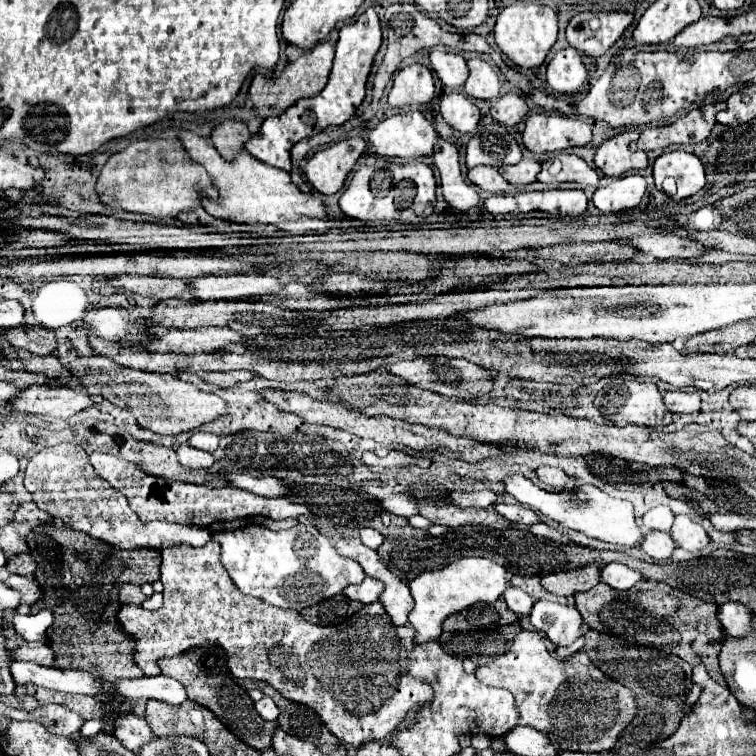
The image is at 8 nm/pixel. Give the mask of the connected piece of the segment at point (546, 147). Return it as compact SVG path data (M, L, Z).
M533 113L525 119L523 145L529 151L561 151L591 141L591 125L577 115Z

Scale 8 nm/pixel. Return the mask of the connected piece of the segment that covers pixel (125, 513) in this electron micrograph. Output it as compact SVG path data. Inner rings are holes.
M59 443L33 455L25 469L25 489L49 515L61 519L71 529L83 531L117 549L167 549L175 545L201 547L211 539L211 533L205 527L165 521L143 523L131 511L127 499L93 471L81 445Z

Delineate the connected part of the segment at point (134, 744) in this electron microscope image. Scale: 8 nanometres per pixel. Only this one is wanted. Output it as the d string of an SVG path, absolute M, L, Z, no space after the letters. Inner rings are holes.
M129 713L125 717L119 717L115 721L115 737L133 753L141 751L145 743L149 743L155 735L149 729L147 721L135 713Z

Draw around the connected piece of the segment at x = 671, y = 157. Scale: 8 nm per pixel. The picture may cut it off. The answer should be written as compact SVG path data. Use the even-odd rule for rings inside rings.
M669 151L659 155L653 163L653 177L657 189L677 201L695 195L705 185L703 163L695 153L687 151Z

